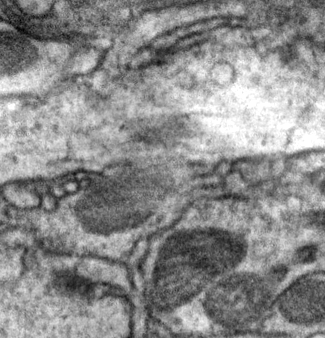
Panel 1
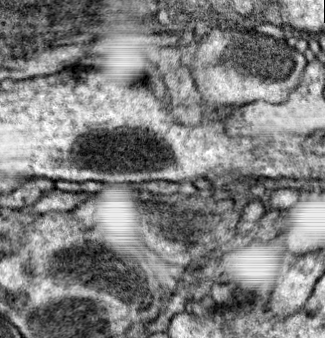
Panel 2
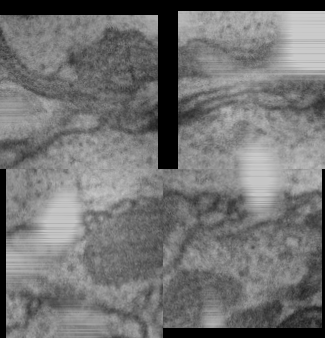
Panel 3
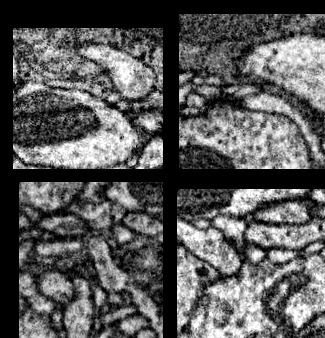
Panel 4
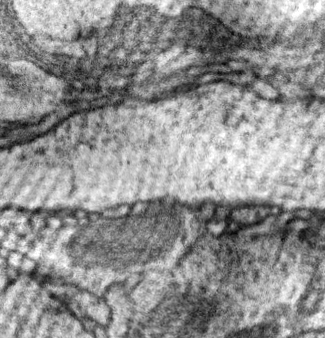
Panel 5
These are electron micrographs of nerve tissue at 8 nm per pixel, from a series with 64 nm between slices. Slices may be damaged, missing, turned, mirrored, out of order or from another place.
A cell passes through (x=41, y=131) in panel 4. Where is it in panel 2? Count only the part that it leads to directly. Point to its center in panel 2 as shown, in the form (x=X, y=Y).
(x=264, y=67)

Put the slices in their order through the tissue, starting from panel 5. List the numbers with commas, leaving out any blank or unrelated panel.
5, 3, 1, 2, 4

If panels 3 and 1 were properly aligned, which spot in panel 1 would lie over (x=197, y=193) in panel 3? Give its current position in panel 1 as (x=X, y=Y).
(x=202, y=154)

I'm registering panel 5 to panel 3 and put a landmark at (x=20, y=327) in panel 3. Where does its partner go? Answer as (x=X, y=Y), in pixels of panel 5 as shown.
(x=0, y=295)

